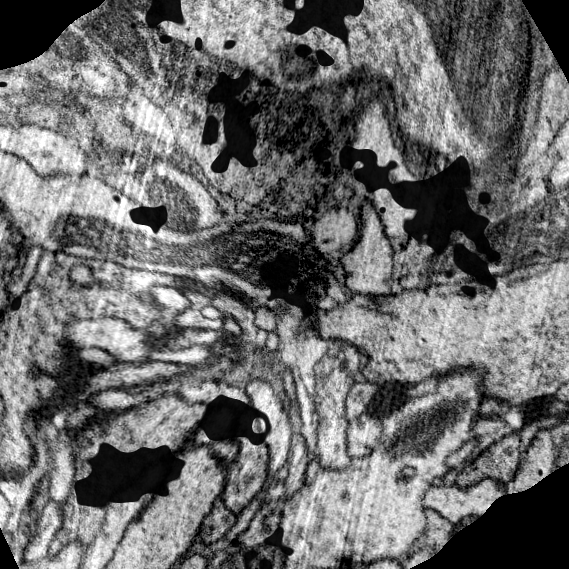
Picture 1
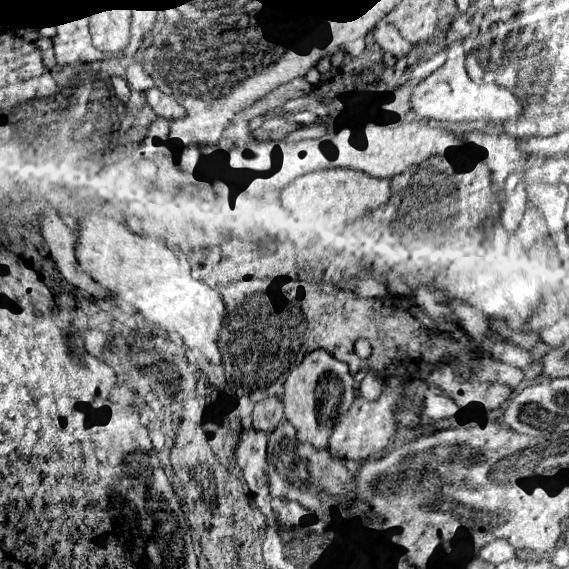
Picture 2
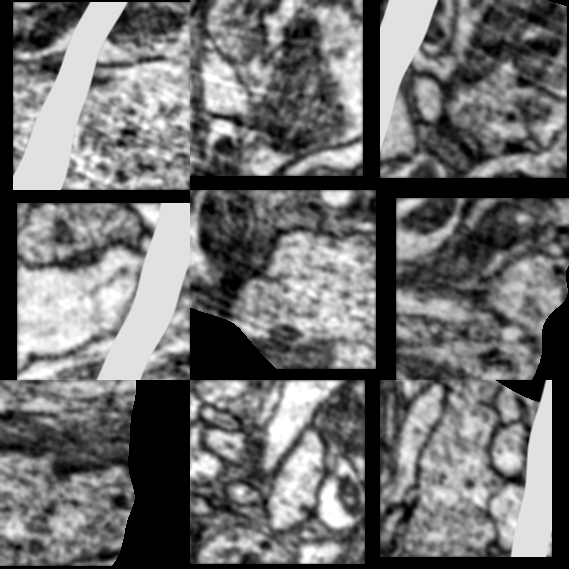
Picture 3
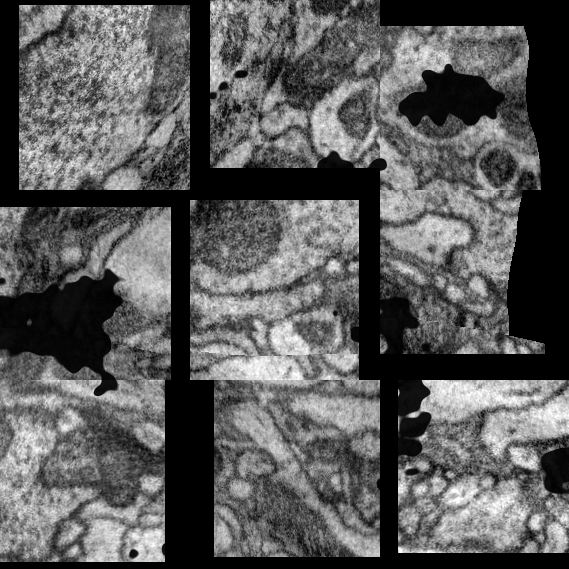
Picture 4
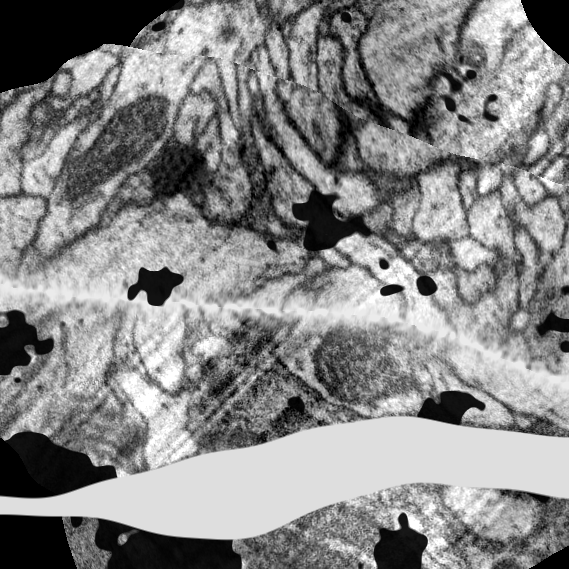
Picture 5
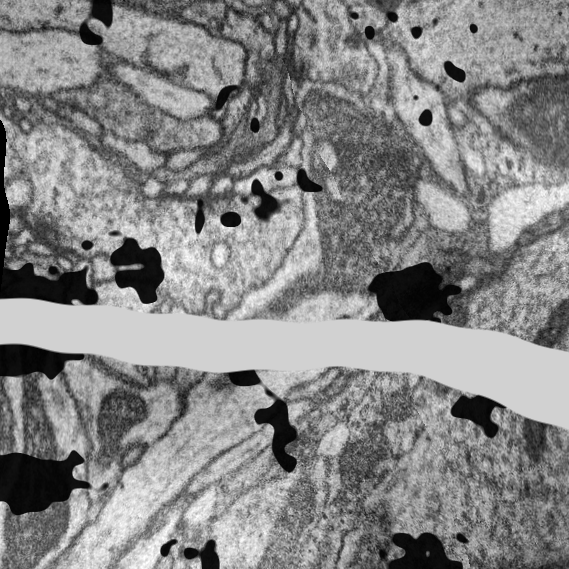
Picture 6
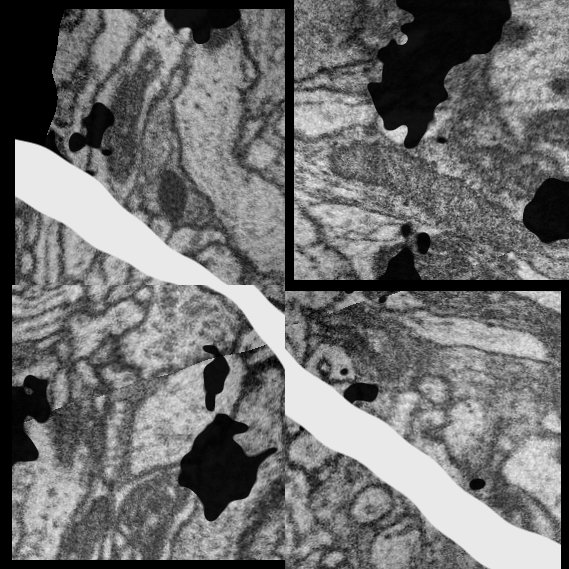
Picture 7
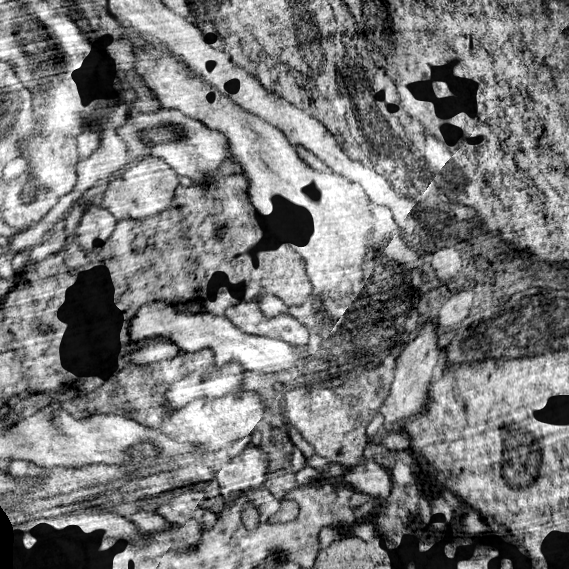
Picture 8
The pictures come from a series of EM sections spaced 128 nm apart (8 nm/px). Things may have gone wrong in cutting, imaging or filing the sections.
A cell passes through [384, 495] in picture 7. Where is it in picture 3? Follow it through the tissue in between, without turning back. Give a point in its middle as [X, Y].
[506, 453]

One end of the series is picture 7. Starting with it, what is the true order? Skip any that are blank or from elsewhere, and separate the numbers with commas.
7, 5, 1, 6, 8, 3, 4, 2

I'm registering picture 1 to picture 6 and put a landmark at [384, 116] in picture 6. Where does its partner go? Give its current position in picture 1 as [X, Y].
[341, 306]

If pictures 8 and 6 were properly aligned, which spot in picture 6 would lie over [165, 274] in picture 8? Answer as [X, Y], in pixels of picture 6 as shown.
[171, 221]

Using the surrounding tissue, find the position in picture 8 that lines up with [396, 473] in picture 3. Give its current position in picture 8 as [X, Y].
[172, 331]

